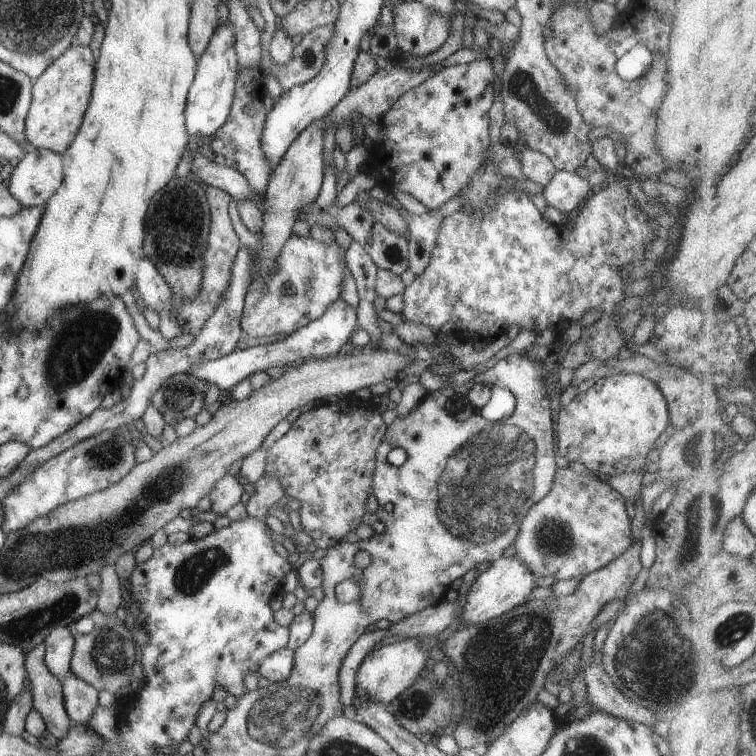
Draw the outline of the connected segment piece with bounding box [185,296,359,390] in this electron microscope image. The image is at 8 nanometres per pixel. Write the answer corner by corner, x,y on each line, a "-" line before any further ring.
339,296
320,318
295,330
283,340
263,346
251,346
251,348
245,348
245,350
235,349
222,358
200,361
193,364
185,374
193,375
196,381
207,381
221,390
229,390
250,375
265,371
268,368
287,368
288,366
301,364
310,358
317,360
323,359
324,356
329,358
329,355
337,353
342,345
349,342
353,332
358,329
356,310
351,305
347,305

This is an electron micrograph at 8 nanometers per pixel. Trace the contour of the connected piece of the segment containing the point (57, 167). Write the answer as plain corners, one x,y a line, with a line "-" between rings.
30,148
13,168
8,192
23,207
44,206
62,181
62,154

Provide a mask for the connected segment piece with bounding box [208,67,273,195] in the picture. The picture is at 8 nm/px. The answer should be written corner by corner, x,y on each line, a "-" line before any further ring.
260,67
239,69
234,81
234,94
230,112
227,114
227,121
216,132
213,132
213,135
210,136
211,141
208,142
214,154
220,154
225,159
225,165
233,168
233,170
239,172
245,178
250,192
255,195
263,195
265,193
272,172
269,162
263,155
264,151
262,150
261,145
262,131
266,116
272,110
273,106
272,101
267,95
268,90
263,87
265,83
266,78
261,72

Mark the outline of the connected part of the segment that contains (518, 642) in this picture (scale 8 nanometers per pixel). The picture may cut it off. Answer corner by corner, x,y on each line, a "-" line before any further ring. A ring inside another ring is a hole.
632,540
632,544
620,556
581,578
575,591
569,595
529,600
501,616
481,623
470,624
461,620
455,632
449,633
442,647
443,654
449,658
459,675
458,685
462,694
460,706
463,707
463,713
455,730
450,732
459,749
471,749
480,744
489,745
505,732
525,708
537,702
537,694
544,688
547,673
558,667
561,659
582,641
602,607
612,599
621,602
627,590
631,588
642,568
639,559
640,542

